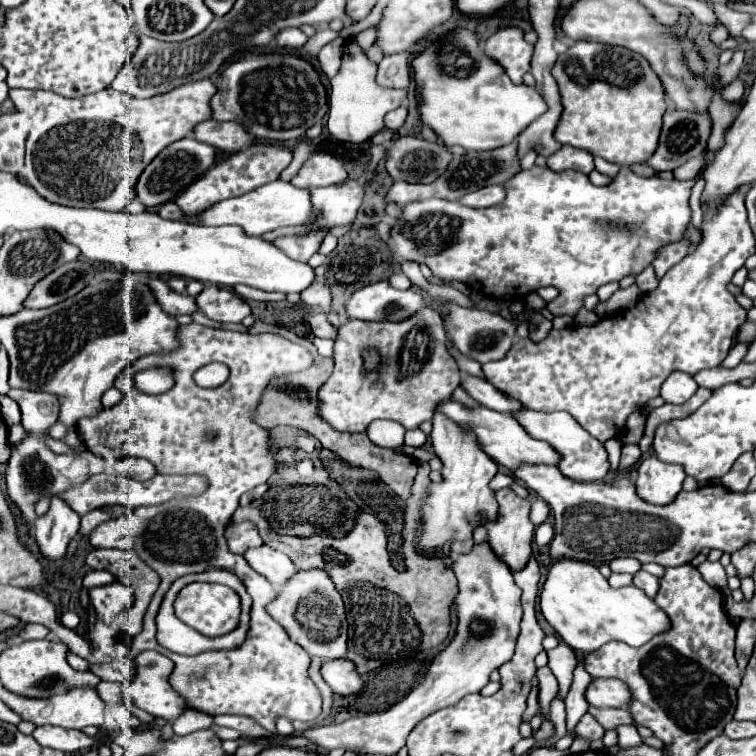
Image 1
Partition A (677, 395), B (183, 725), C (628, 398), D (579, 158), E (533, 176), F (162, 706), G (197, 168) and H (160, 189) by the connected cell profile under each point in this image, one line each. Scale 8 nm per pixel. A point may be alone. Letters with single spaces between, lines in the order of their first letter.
A
B
C
D
E
F
G H

